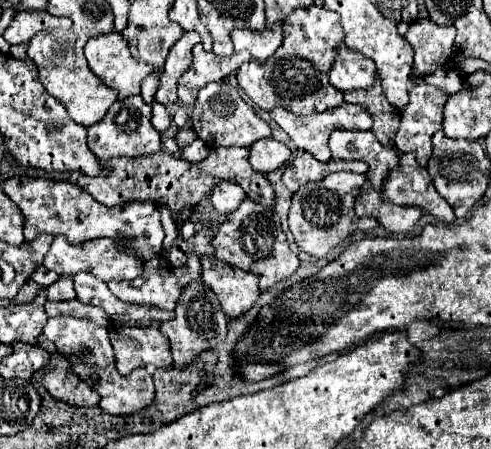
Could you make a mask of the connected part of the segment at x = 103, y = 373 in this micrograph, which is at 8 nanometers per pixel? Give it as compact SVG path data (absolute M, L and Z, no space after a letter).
M56 316L50 318L44 326L44 336L56 344L56 350L68 358L76 374L90 382L92 388L102 396L100 408L108 414L134 414L136 410L142 410L144 406L152 404L154 398L154 384L152 378L132 378L120 376L114 366L114 350L108 340L108 330L86 320L86 318L72 318L72 316Z

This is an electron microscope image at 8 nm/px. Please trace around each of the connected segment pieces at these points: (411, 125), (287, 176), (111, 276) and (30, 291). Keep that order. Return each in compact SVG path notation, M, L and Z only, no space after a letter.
M418 82L410 90L410 104L400 114L400 130L394 136L394 144L400 152L416 152L418 162L426 166L430 154L432 154L432 136L442 128L442 108L446 104L448 94L438 90L436 86L430 86L426 82Z
M302 152L298 154L294 160L288 162L286 170L284 170L284 186L290 192L296 192L298 186L306 184L306 182L316 182L326 178L330 172L338 172L338 170L350 170L350 172L366 172L366 164L360 160L328 160L328 162L318 162L310 152Z
M56 236L50 244L48 254L44 256L42 262L48 270L54 270L58 274L68 274L74 276L78 272L88 272L92 276L96 276L102 282L110 282L110 280L134 280L136 276L142 274L142 260L138 260L132 254L122 252L114 240L110 238L96 238L96 240L88 240L84 244L70 244L64 236Z
M28 280L22 288L20 288L20 292L18 292L18 296L16 296L16 300L14 300L14 304L26 304L26 302L30 302L30 300L34 300L34 296L36 296L36 292L38 292L38 284L36 282L32 282L32 280Z

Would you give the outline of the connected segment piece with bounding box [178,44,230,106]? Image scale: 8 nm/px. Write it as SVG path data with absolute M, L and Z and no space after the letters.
M196 44L192 52L194 62L178 82L178 98L188 106L196 102L196 94L202 86L206 86L208 82L220 82L230 74L228 60L204 50L202 44Z

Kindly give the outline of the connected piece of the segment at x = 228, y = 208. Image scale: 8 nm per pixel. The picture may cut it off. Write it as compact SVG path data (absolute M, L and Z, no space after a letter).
M222 180L220 184L216 184L216 188L212 188L210 192L210 200L216 208L216 212L220 214L230 214L240 206L240 200L244 200L246 194L238 184L230 184L228 180Z

